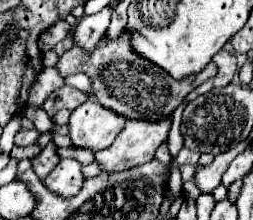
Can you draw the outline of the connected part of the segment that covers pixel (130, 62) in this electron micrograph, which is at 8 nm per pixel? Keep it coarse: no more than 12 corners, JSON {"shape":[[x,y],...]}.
{"shape":[[130,33],[102,37],[92,55],[72,47],[62,77],[86,71],[102,107],[124,119],[170,117],[216,77],[176,81],[140,59]]}

